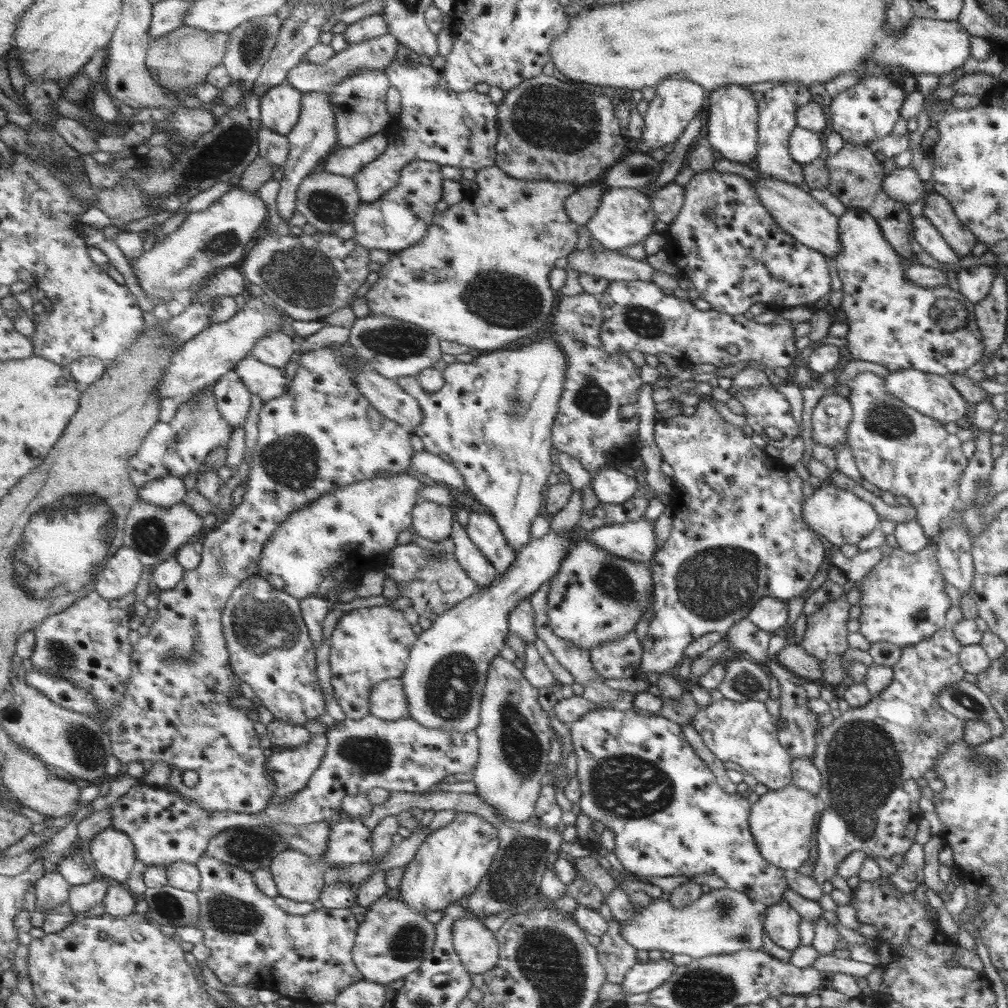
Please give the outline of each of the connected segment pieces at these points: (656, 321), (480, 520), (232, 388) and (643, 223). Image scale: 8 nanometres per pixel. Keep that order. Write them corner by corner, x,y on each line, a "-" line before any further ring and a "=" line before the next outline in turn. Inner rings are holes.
629,280
629,282
609,282
607,290
597,296
603,300
603,312
607,312
607,324
603,324
603,340
607,340
607,352
629,352
639,350
641,354
667,352
677,362
695,364
715,364
725,368
735,362
761,362
765,368
785,368
799,354
793,338
795,324
789,320
773,320
767,324
757,324
749,316
729,316
715,310
697,310
691,302
683,302
675,296
665,296
661,288
653,282
-
727,344
735,344
739,354
731,356
725,352
=
471,512
467,522
467,532
471,542
481,550
481,554
489,560
489,564
497,570
497,574
505,574
511,568
519,552
515,552
507,544
495,516
=
229,372
213,386
213,394
219,404
219,412
223,412
223,420
227,420
233,434
237,430
243,430
251,412
253,392
249,386
245,386
241,376
237,372
=
605,186
601,204
599,204
597,212
591,216
591,220
585,224
585,228
605,248
619,250
625,246
635,246
635,244
647,240
647,236
655,234
655,228
653,228
655,222
657,222
657,216
653,212
649,196
637,192
635,188
607,188

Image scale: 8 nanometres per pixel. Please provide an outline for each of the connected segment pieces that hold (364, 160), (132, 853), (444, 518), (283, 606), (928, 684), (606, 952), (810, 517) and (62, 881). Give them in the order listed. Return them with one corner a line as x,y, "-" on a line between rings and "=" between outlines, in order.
387,132
371,136
355,146
339,146
325,162
321,170
329,170
341,176
357,176
365,166
375,162
387,148
=
113,826
95,836
87,848
87,854
93,868
113,884
129,882
135,864
139,862
137,846
131,836
=
421,500
415,506
413,534
439,544
441,540
449,540
453,520
455,520
455,510
453,508
443,506
435,500
427,500
427,502
=
253,576
239,584
223,610
223,632
231,652
231,672
249,684
275,720
305,726
325,714
325,694
317,680
315,640
303,618
299,598
275,588
271,580
=
951,628
935,632
929,640
921,640
911,648
901,648
897,664
891,668
891,684
863,708
851,708
833,720
831,726
819,728
815,736
815,754
813,766
821,774
821,790
815,796
819,802
819,824
817,824
817,860
811,872
811,878
821,886
829,880
837,866
851,852
865,852
867,858
891,858
893,854
905,854
907,848
915,842
917,822
923,818
919,810
921,788
915,784
917,778
923,778
951,746
963,740
965,722
953,716
951,712
939,706
939,692
947,686
961,682
965,672
959,666
959,650
963,644
955,638
=
613,920
607,922
607,930
603,932
603,936
599,936
599,946
597,950
597,958
601,962
601,966
605,968
605,980
611,984
621,984
623,976
629,972
631,966
637,964
635,960
635,946
631,946
623,936
621,936
623,926
=
821,484
819,488
815,488
809,500
803,500
803,520
809,530
813,530
817,536
827,538
827,542
837,548
843,544
857,546
863,538
867,538
875,528
881,526
879,514
867,500
861,500
853,492
847,492
833,484
=
55,866
53,872
45,872
45,876
35,884
37,888
37,904
45,908
55,908
61,904
67,904
71,900
73,884
63,876
61,868

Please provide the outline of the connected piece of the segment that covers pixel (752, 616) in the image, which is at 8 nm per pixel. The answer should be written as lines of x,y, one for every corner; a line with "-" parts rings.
765,596
765,598
759,598
755,602
755,606
747,614
747,620
751,624
755,624
759,630
765,630
767,634
773,634
773,630
787,624
787,612
789,612
787,602

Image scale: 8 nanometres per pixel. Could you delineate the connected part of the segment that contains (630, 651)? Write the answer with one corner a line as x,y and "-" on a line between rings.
635,630
625,640
615,640
599,648
589,650
589,666
601,680
627,680
635,678
641,668
643,646
637,640

